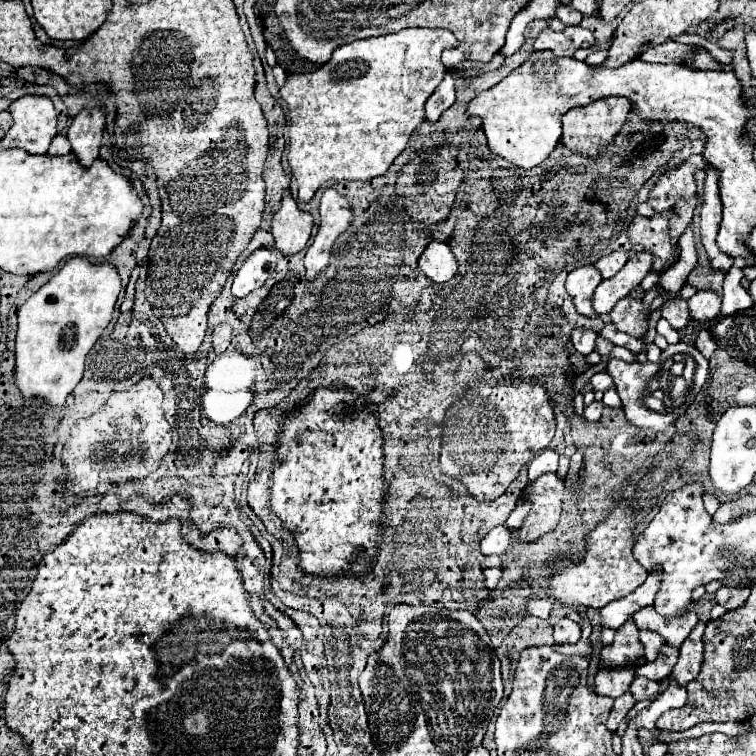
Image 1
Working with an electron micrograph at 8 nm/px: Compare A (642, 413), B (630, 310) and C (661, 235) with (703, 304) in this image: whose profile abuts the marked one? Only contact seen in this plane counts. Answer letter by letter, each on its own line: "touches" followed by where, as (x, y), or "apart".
A: apart
B: apart
C: apart

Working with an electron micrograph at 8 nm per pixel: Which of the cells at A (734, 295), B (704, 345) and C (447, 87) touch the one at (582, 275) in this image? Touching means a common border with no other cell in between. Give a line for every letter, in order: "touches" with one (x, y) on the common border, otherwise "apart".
A: apart
B: apart
C: apart

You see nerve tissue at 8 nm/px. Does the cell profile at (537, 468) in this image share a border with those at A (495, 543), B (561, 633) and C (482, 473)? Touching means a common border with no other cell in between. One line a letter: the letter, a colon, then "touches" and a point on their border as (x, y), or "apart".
A: apart
B: apart
C: touches (533, 457)

